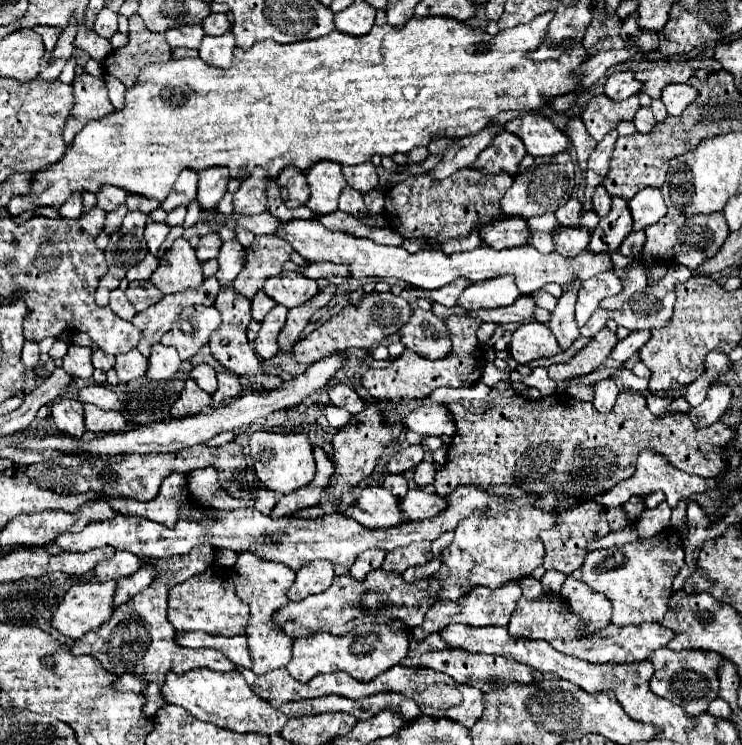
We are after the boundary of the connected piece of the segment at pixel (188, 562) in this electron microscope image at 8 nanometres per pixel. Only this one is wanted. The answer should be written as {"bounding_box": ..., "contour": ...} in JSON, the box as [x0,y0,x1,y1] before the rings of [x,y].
{"bounding_box":[70,545,235,717],"contour":[[[203,545],[195,547],[187,555],[173,555],[167,559],[155,559],[157,565],[157,577],[153,583],[139,595],[131,597],[125,605],[119,605],[109,619],[109,623],[101,625],[93,633],[87,633],[81,641],[75,641],[70,652],[73,655],[91,655],[101,661],[101,665],[113,673],[113,675],[123,675],[123,673],[133,673],[139,675],[145,681],[143,697],[143,713],[145,717],[153,717],[159,707],[163,707],[167,701],[161,693],[161,685],[165,681],[165,675],[169,671],[175,673],[187,673],[195,667],[207,667],[219,673],[233,671],[235,665],[217,649],[189,649],[181,647],[175,641],[175,629],[167,621],[167,593],[173,585],[187,581],[189,577],[203,573],[215,559],[215,547]]]}

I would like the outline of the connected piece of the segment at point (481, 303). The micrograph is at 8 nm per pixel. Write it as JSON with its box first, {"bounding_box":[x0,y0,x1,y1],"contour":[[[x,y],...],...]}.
{"bounding_box":[457,277,519,313],"contour":[[[493,277],[489,281],[471,283],[461,297],[457,299],[457,307],[463,313],[479,311],[479,309],[495,309],[511,305],[519,297],[519,289],[513,283],[513,277]]]}

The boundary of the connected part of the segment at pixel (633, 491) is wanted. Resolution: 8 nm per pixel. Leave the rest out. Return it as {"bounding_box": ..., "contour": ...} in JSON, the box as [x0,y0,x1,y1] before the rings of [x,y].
{"bounding_box":[593,449,721,509],"contour":[[[643,449],[639,453],[639,459],[637,459],[637,471],[629,479],[617,483],[613,489],[609,489],[609,491],[605,491],[601,495],[595,495],[593,501],[597,501],[599,505],[605,505],[609,509],[609,507],[619,507],[621,503],[629,501],[631,495],[649,495],[649,493],[655,493],[655,491],[663,491],[665,497],[667,497],[669,507],[675,507],[679,501],[689,501],[691,495],[715,489],[719,483],[721,483],[721,477],[705,479],[705,477],[697,477],[697,475],[687,475],[687,473],[675,469],[673,465],[669,465],[661,455],[657,455],[657,453],[649,451],[649,449]]]}

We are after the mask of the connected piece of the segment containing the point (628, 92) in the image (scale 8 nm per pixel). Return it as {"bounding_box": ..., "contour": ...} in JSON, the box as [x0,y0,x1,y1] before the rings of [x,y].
{"bounding_box":[605,71,641,101],"contour":[[[625,71],[625,73],[613,73],[607,83],[605,83],[605,95],[615,99],[615,101],[621,101],[621,99],[627,99],[635,93],[639,93],[641,89],[641,81],[635,79],[635,73],[633,71]]]}

